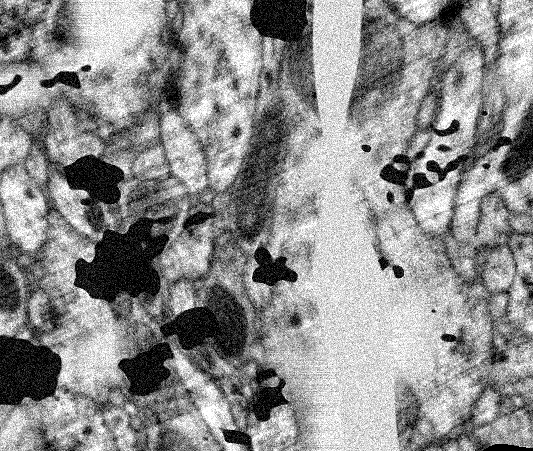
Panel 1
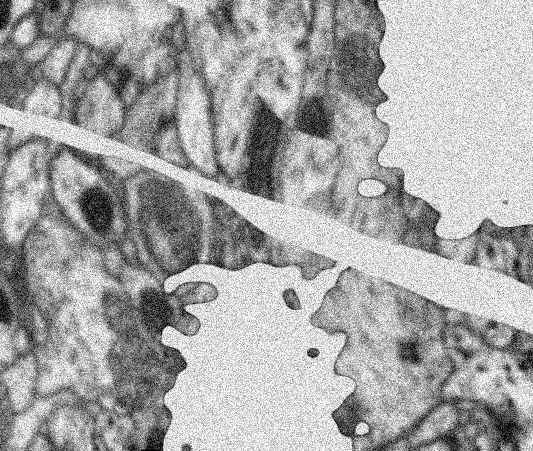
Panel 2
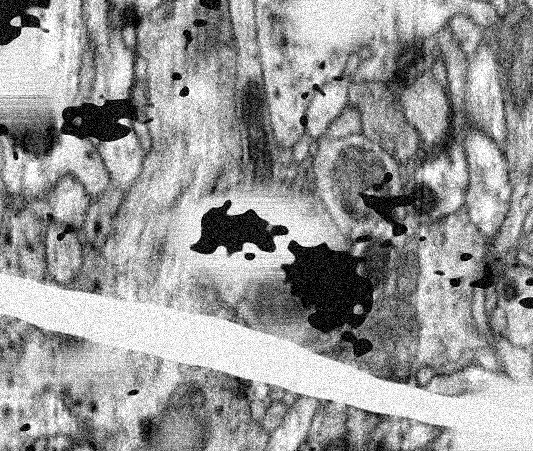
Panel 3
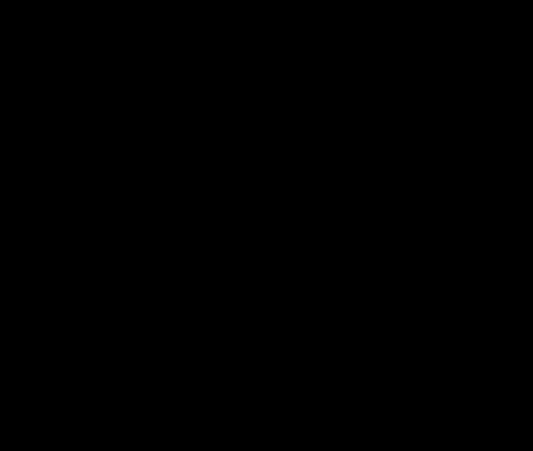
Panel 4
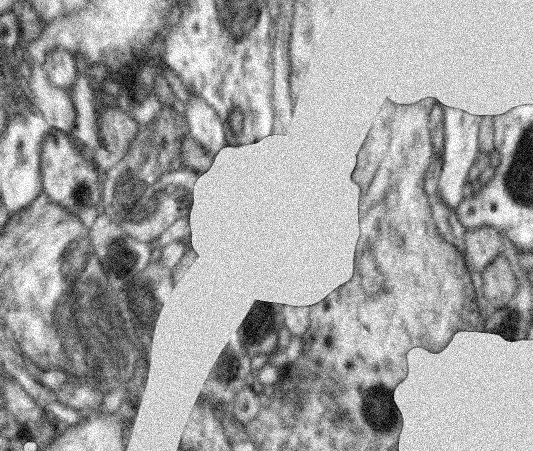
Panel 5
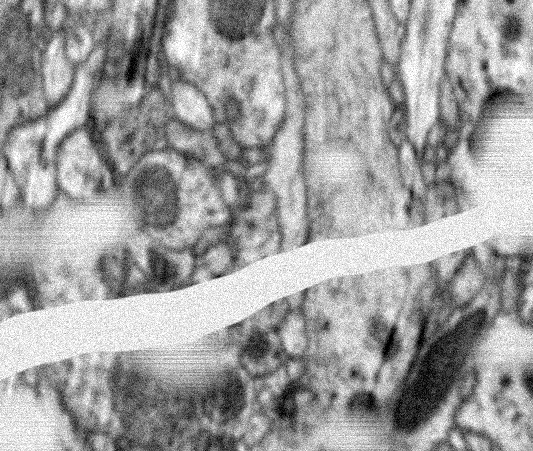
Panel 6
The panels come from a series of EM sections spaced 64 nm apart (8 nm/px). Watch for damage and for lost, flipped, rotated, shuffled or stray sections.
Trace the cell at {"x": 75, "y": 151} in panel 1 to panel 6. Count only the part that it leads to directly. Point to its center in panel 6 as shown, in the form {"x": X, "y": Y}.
{"x": 102, "y": 105}

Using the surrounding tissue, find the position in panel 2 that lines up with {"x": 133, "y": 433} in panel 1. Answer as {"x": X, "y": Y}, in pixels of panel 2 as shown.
{"x": 123, "y": 432}

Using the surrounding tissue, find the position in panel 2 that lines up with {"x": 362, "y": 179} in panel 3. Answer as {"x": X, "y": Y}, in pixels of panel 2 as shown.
{"x": 164, "y": 220}

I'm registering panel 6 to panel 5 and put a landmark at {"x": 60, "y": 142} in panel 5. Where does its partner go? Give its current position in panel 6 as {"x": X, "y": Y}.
{"x": 84, "y": 143}

